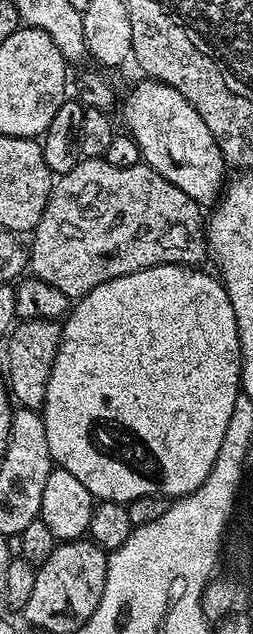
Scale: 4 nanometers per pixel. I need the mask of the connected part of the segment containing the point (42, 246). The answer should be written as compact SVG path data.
M81 158L75 164L75 168L71 168L71 172L60 175L53 183L53 191L47 200L47 208L43 212L39 224L31 231L33 250L31 246L27 254L27 266L32 277L51 284L51 288L59 288L59 292L63 292L70 300L82 298L84 294L91 292L91 288L99 288L99 284L103 284L107 280L115 280L119 276L127 276L131 272L139 272L152 266L196 267L204 258L207 258L206 223L203 221L203 214L201 218L201 210L202 207L199 203L191 200L191 196L187 196L187 192L179 192L179 188L175 188L175 184L163 180L163 176L159 176L159 172L155 172L149 166L142 164L135 168L115 168L111 164L107 164L104 158Z

